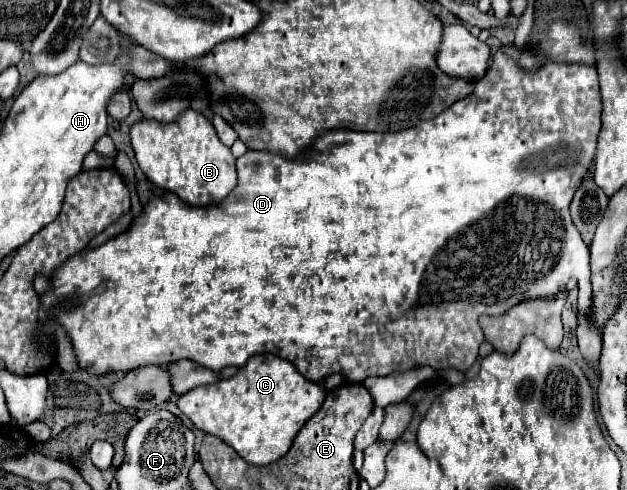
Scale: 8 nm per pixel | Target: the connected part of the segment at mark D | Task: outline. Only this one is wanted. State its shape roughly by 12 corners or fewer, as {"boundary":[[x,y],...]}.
{"boundary":[[596,68],[152,198],[40,320],[92,374],[466,372],[578,281]]}

